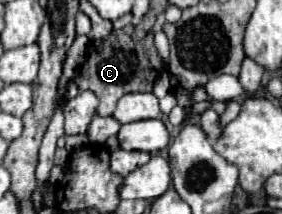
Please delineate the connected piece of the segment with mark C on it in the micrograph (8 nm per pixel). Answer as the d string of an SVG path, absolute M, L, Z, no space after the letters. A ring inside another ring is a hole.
M123 28L113 30L107 40L101 40L101 44L91 44L89 58L81 66L75 84L79 90L95 92L95 96L99 98L99 116L113 116L115 104L121 96L131 92L151 92L159 72L163 72L163 60L153 46L153 36L147 34L143 40L133 40L133 28Z

